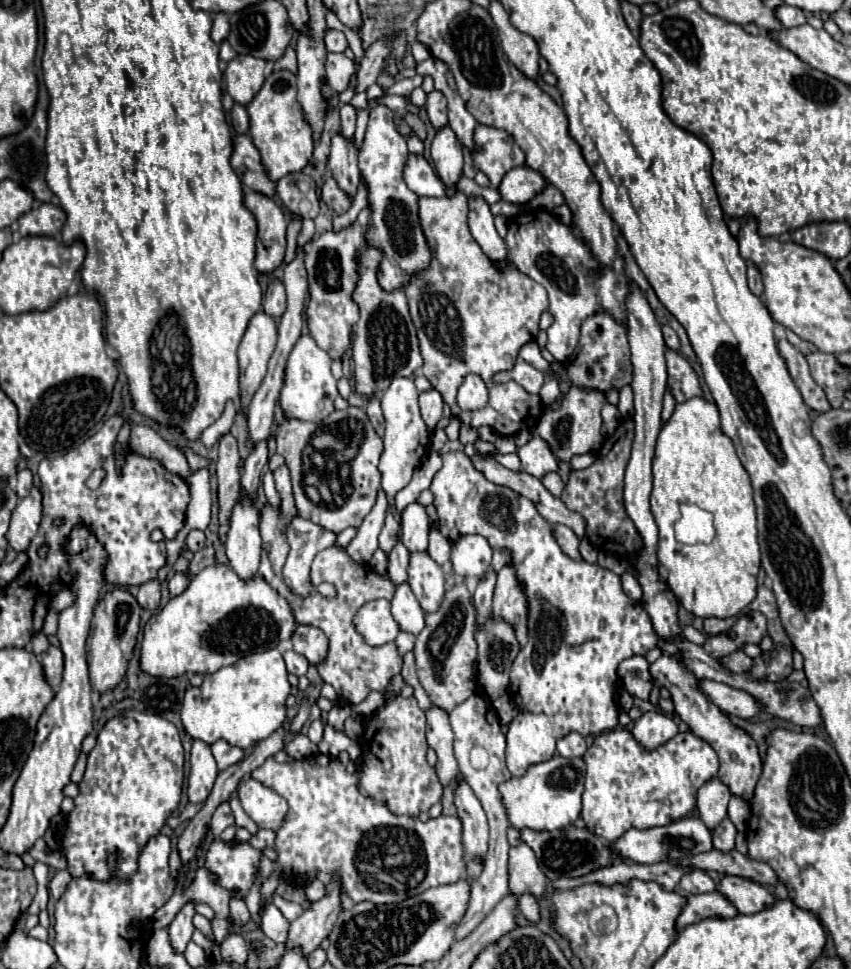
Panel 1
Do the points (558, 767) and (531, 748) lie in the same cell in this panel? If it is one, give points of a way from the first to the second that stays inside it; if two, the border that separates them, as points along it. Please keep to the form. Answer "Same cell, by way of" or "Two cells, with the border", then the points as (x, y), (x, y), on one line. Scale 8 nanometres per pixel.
Two cells, with the border (511, 777), (523, 777), (532, 765), (549, 761), (557, 754)

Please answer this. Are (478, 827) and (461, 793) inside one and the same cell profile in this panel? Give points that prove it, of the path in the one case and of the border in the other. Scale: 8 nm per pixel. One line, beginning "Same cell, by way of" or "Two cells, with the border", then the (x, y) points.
Same cell, by way of (480, 825)

